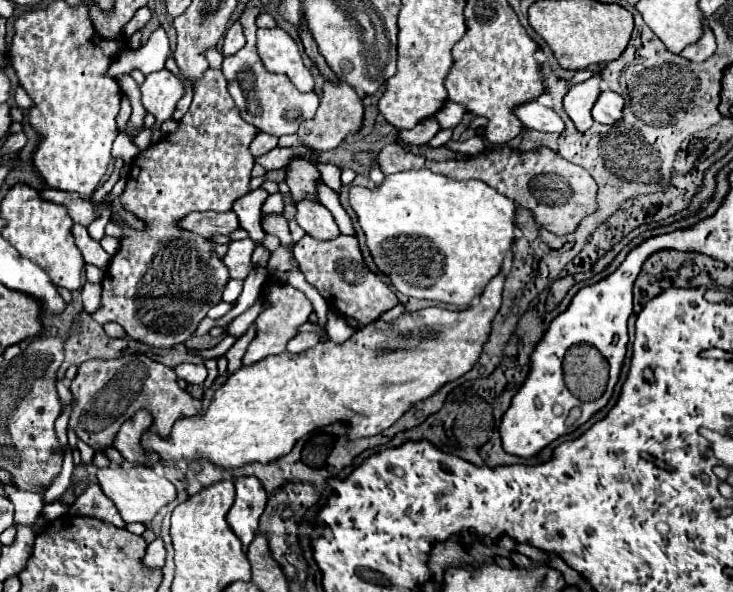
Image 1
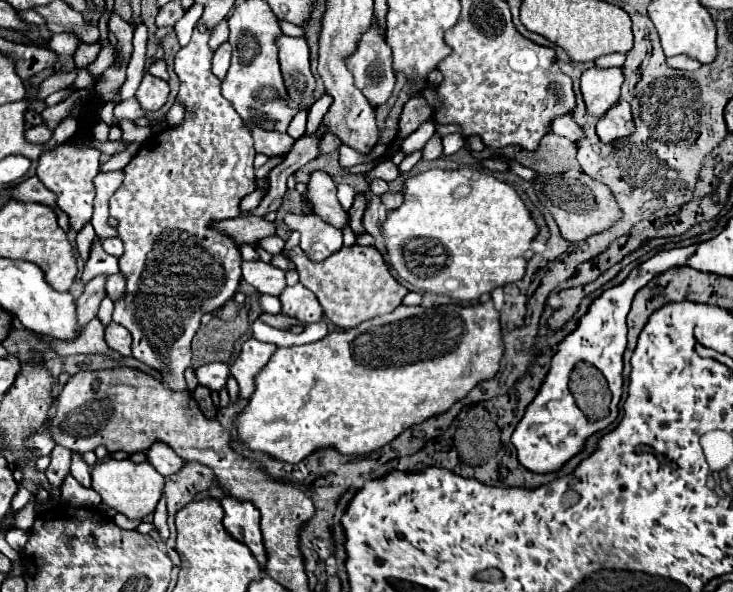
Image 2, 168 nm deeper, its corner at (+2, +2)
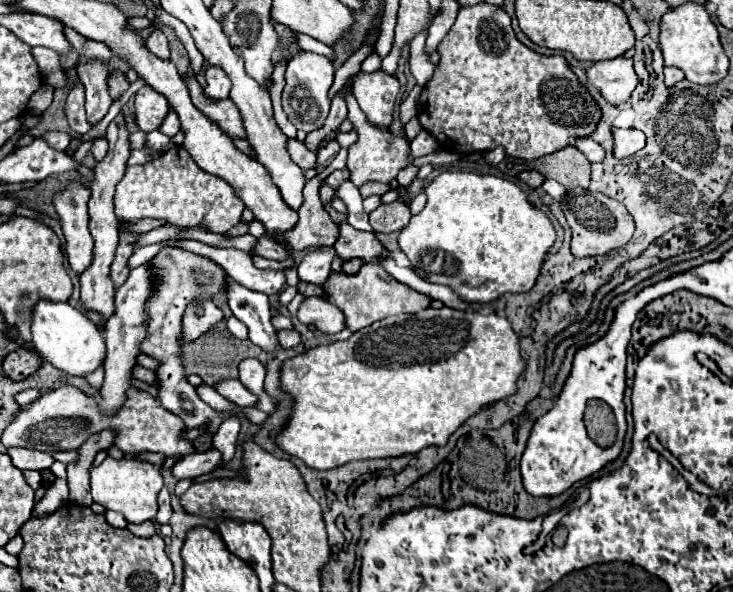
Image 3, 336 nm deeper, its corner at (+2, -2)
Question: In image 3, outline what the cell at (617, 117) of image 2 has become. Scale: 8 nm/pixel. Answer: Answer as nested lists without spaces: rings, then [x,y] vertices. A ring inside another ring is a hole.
[[[615,128],[613,130],[613,138],[615,138],[615,148],[613,154],[615,158],[623,160],[635,152],[639,152],[645,146],[645,134],[641,130],[623,130],[623,128]]]

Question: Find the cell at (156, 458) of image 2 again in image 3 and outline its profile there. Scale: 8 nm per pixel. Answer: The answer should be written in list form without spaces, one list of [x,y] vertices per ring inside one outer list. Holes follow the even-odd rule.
[[[215,448],[203,452],[203,454],[187,454],[185,458],[181,458],[175,466],[173,466],[173,476],[177,480],[183,478],[197,478],[201,474],[209,474],[215,468],[221,466],[223,454]]]

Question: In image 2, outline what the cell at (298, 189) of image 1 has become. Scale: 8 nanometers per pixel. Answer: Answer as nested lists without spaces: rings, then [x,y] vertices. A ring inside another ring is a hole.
[[[315,170],[313,174],[309,174],[307,192],[303,196],[305,196],[311,212],[319,214],[331,226],[343,228],[345,222],[349,220],[349,216],[341,208],[341,204],[339,204],[339,200],[337,200],[335,194],[337,194],[335,182],[333,182],[333,178],[327,172]]]

